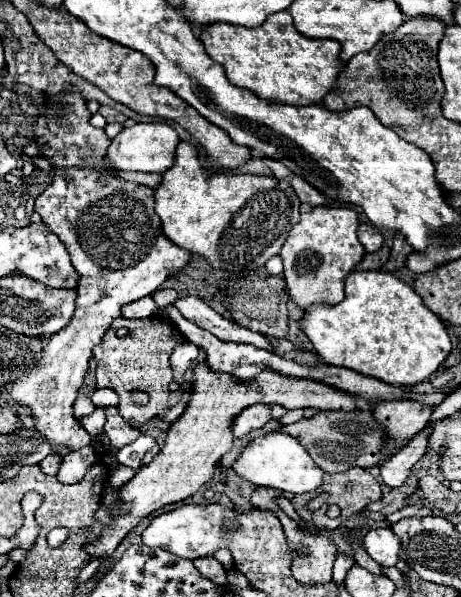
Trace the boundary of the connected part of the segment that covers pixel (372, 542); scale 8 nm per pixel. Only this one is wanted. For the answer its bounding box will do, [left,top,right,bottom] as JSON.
[363,527,399,567]

